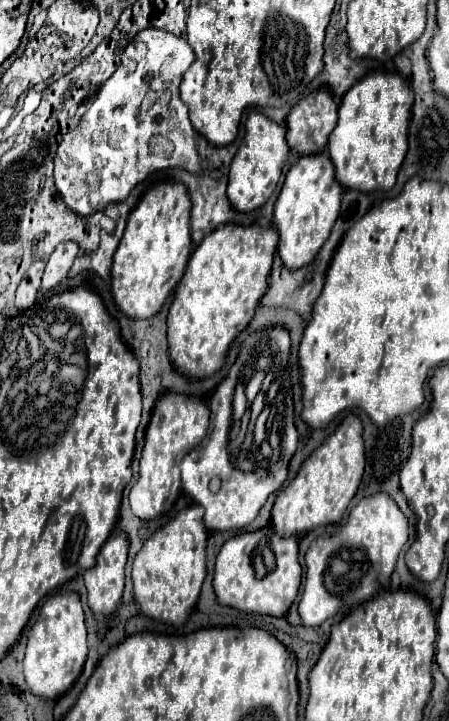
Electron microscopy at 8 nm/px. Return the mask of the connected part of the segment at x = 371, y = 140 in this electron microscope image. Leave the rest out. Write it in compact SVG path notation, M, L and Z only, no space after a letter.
M371 72L357 80L347 94L343 96L343 104L339 108L339 124L329 136L329 158L335 166L337 182L341 182L347 190L361 190L361 192L373 192L373 190L391 190L399 166L407 154L407 124L411 118L411 106L413 106L413 92L407 84L407 80L397 72Z

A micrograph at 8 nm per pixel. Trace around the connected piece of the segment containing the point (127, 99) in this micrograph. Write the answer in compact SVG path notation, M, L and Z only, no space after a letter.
M157 28L141 30L141 34L127 44L119 68L105 84L101 84L79 126L63 136L55 152L55 186L69 210L83 218L91 216L109 204L125 200L139 182L157 170L183 168L195 176L203 174L195 144L195 128L189 120L185 102L179 98L181 78L191 66L193 56L195 54L185 38Z

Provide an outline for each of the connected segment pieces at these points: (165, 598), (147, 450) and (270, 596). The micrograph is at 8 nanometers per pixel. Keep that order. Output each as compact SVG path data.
M193 504L181 510L167 526L157 530L133 562L133 598L139 604L139 610L159 622L169 622L173 626L183 626L197 604L201 584L205 578L205 542L207 528L203 524L203 510L199 504Z
M167 394L157 402L145 432L139 480L135 482L129 494L131 510L137 518L153 520L171 510L181 490L179 480L181 460L189 450L201 444L201 440L207 436L207 430L209 430L209 408L201 400L181 394Z
M271 526L229 538L221 546L215 560L213 588L219 604L237 608L241 612L285 616L301 586L297 544L299 540L295 536L279 538Z

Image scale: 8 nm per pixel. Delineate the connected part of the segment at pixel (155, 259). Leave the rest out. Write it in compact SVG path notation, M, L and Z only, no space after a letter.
M181 182L159 184L151 188L127 218L125 234L113 256L111 294L115 304L129 318L155 316L171 290L181 280L191 256L191 200Z

